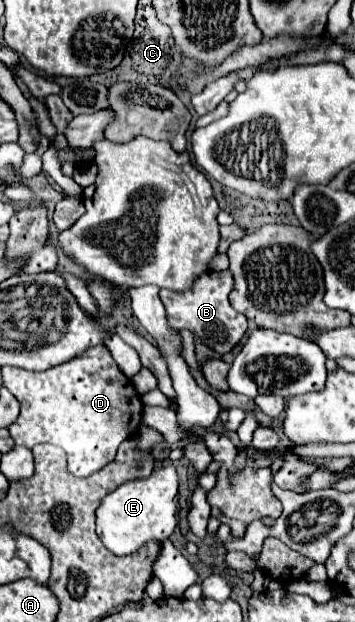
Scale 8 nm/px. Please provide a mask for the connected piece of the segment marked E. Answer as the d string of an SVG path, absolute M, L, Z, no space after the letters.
M165 464L159 470L153 470L149 478L131 480L121 484L117 490L107 494L97 508L97 534L103 540L105 548L115 556L127 556L135 552L149 540L163 542L167 540L175 526L175 496L179 490L179 476L173 464Z

